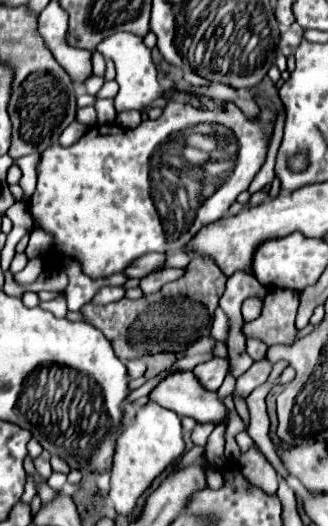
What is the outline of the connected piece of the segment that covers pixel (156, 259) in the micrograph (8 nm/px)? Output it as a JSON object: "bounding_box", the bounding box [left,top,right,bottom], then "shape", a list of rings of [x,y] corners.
{"bounding_box":[125,254,167,278],"shape":[[[145,254],[141,258],[137,258],[127,270],[125,274],[129,274],[131,278],[143,278],[155,270],[159,270],[165,264],[167,256],[165,254]]]}

